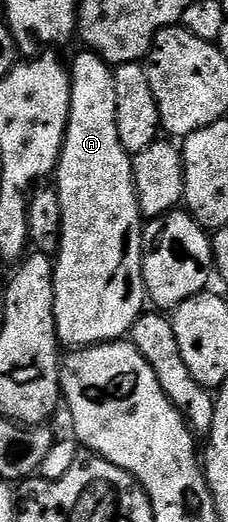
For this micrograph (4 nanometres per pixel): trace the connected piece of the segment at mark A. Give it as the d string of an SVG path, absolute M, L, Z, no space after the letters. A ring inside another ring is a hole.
M81 50L74 58L69 68L69 85L71 86L71 110L69 111L69 125L65 131L65 145L61 151L61 157L57 163L55 173L55 187L58 200L61 203L62 222L60 233L60 247L55 255L53 265L53 285L55 286L55 326L57 327L57 339L66 349L76 350L88 348L90 344L110 344L113 340L123 340L128 337L135 322L141 313L146 311L147 297L145 294L145 283L143 282L143 262L141 261L141 247L143 246L143 217L137 187L133 177L133 157L127 150L123 150L123 142L119 142L119 126L117 125L117 111L115 110L115 78L113 68L102 56L98 56L92 50Z

